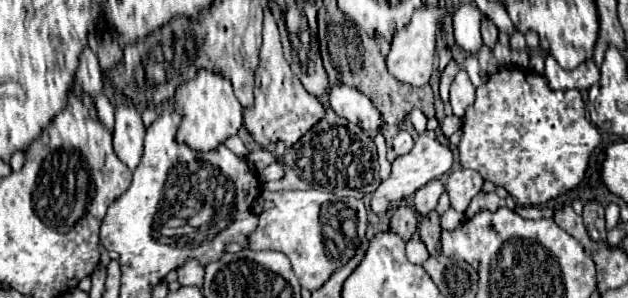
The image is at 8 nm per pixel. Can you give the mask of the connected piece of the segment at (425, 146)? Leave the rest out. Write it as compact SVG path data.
M421 134L417 140L415 140L415 146L409 154L403 154L399 156L395 162L393 162L393 172L389 176L389 180L385 180L377 192L373 194L373 200L371 200L371 210L375 214L379 212L385 212L393 202L399 202L403 200L405 196L411 196L415 194L421 186L425 186L429 180L433 178L439 178L443 174L447 174L453 166L453 152L449 146L437 142L435 138L427 136L427 134Z

